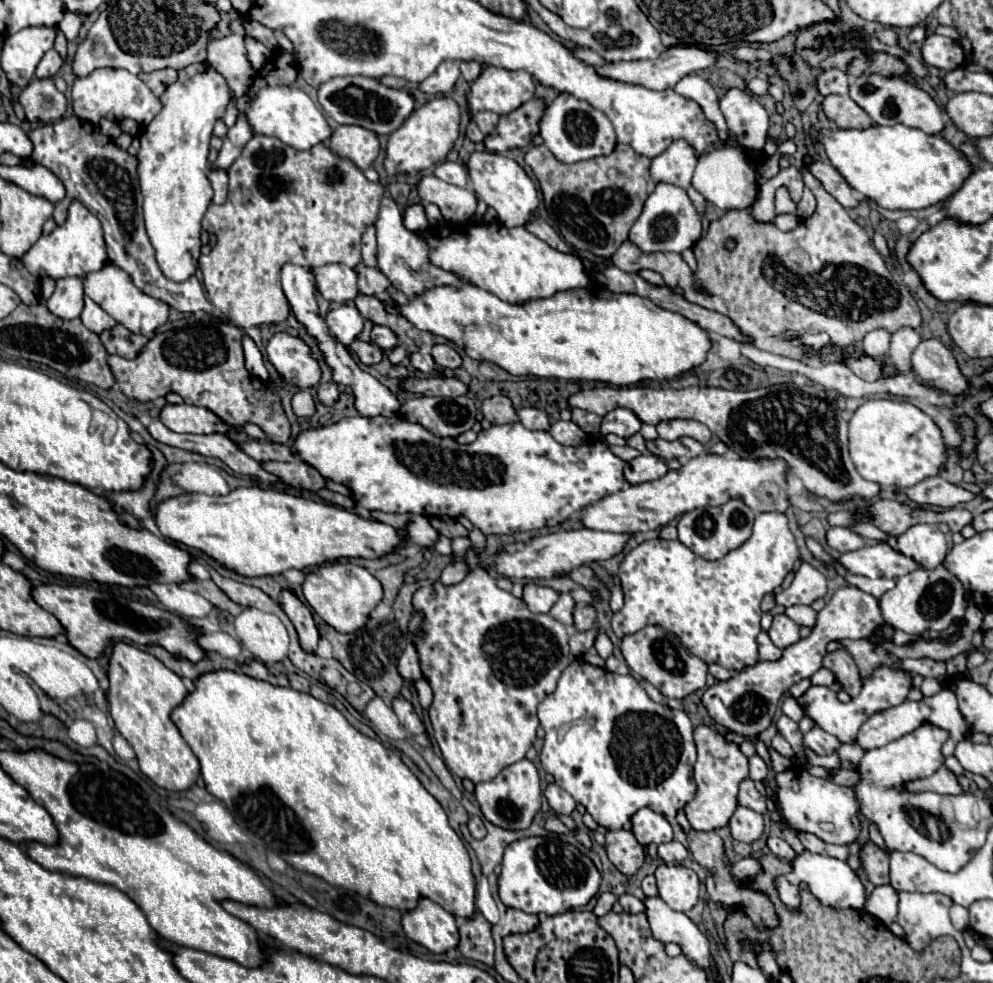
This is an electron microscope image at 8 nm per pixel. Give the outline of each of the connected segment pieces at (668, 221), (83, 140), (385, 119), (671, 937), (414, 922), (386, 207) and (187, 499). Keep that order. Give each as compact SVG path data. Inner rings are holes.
M658 183L654 193L646 199L644 209L636 223L630 229L630 241L636 243L644 253L656 253L656 251L674 251L682 253L686 249L692 249L692 245L702 237L702 217L692 205L690 197L684 189L670 185L670 183Z
M76 115L42 125L34 129L28 137L34 143L34 163L48 167L65 186L66 195L60 203L56 203L54 209L54 221L58 225L64 223L64 219L68 217L68 205L72 200L79 200L102 221L110 261L130 273L134 285L140 291L168 303L172 309L178 309L182 313L212 311L212 303L206 299L202 285L194 275L180 283L170 281L164 277L154 259L154 247L150 245L142 219L142 193L136 173L136 157L120 149L110 137L102 135L96 125L82 121Z
M336 77L318 87L318 103L338 125L358 125L376 135L390 135L414 111L414 97L406 91L382 85L372 77Z
M644 897L644 905L654 939L660 943L674 941L700 967L714 967L706 935L684 913L670 909L660 897Z
M424 897L418 899L412 911L402 915L402 927L408 939L424 945L432 953L446 953L460 941L454 915Z
M382 199L380 215L376 221L376 235L378 235L378 269L390 279L396 291L404 293L408 299L414 299L416 295L432 289L432 287L462 287L464 279L460 279L454 273L448 273L444 269L438 269L430 263L432 247L414 231L408 231L402 223L402 213L396 207L392 199Z
M238 487L224 497L204 495L204 493L184 493L180 497L166 499L156 509L156 525L164 537L182 543L186 547L204 551L224 567L244 577L278 575L288 569L306 569L348 557L380 559L392 553L404 541L404 535L400 535L400 531L376 519L364 519L348 509L330 503L316 503L276 489L260 489L260 487Z

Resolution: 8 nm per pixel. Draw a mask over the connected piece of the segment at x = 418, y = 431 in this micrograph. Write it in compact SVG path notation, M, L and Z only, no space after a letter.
M356 415L356 417L340 419L338 423L328 425L328 427L308 429L308 431L298 435L298 439L294 443L294 453L298 453L302 461L306 461L314 469L318 469L322 477L328 477L328 479L332 479L336 483L346 485L350 489L352 499L356 501L356 505L364 507L370 513L372 511L384 511L384 513L420 513L420 515L426 515L426 517L440 517L440 515L458 517L458 515L464 515L464 517L468 517L472 521L472 525L476 525L486 535L510 535L510 533L520 533L520 531L558 527L560 523L568 521L570 515L582 511L584 507L600 501L602 497L606 497L610 493L620 491L622 485L624 485L622 471L626 467L626 463L622 459L618 459L598 439L590 439L584 445L578 445L578 447L564 447L564 445L556 443L548 431L530 431L522 423L508 423L508 425L492 425L488 429L482 429L474 443L460 445L456 439L440 439L440 437L432 435L430 431L426 431L424 427L420 427L418 423L408 423L402 415L392 415L392 417L360 417L360 415Z

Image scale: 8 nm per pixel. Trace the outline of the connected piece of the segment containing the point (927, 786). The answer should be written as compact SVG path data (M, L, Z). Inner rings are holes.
M940 767L932 777L908 781L904 787L910 793L920 793L922 791L948 793L948 795L960 795L962 793L962 787L958 785L954 773L950 769L946 769L946 767Z

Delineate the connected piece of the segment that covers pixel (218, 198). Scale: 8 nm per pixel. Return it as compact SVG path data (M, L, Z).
M212 171L208 173L208 179L212 183L212 189L214 189L214 203L224 203L226 199L226 193L228 193L228 173L226 171Z

